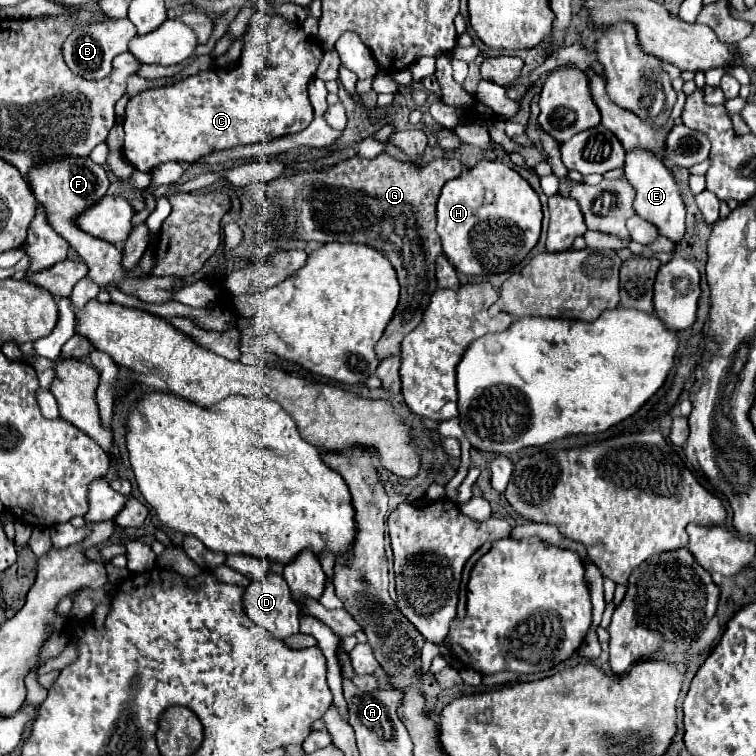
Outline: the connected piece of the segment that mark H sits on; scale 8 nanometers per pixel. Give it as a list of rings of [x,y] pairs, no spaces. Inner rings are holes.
[[[482,160],[446,182],[438,198],[438,234],[446,258],[466,276],[490,276],[514,270],[536,246],[542,204],[532,186],[510,166]]]

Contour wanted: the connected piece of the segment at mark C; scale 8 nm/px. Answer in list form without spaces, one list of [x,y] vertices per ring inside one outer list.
[[[256,12],[252,16],[246,26],[242,44],[240,62],[230,70],[214,68],[198,72],[194,76],[178,80],[176,84],[144,90],[130,98],[130,102],[126,104],[126,116],[122,126],[126,132],[124,156],[134,168],[150,172],[154,170],[154,166],[168,160],[194,164],[202,156],[216,150],[228,150],[234,146],[246,146],[256,142],[264,144],[280,136],[296,134],[312,122],[312,104],[308,100],[306,88],[318,70],[316,58],[318,62],[322,60],[322,46],[314,38],[306,36],[298,24],[286,22],[278,14],[264,12]]]

